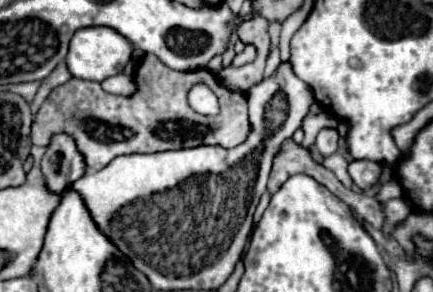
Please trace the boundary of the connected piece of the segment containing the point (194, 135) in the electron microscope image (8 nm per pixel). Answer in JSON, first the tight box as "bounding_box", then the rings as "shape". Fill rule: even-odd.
{"bounding_box":[32,53,252,171],"shape":[[[148,53],[138,65],[134,81],[136,91],[130,97],[106,93],[100,87],[100,83],[84,79],[70,79],[68,83],[52,89],[52,93],[34,117],[32,143],[48,147],[54,135],[68,133],[74,139],[78,153],[82,153],[86,169],[96,171],[108,165],[108,161],[112,161],[118,155],[156,153],[198,145],[236,147],[244,143],[252,131],[244,93],[224,89],[218,83],[218,79],[206,69],[198,69],[192,73],[176,73]],[[196,83],[208,85],[218,95],[218,115],[206,117],[196,113],[188,105],[188,91]]]}

